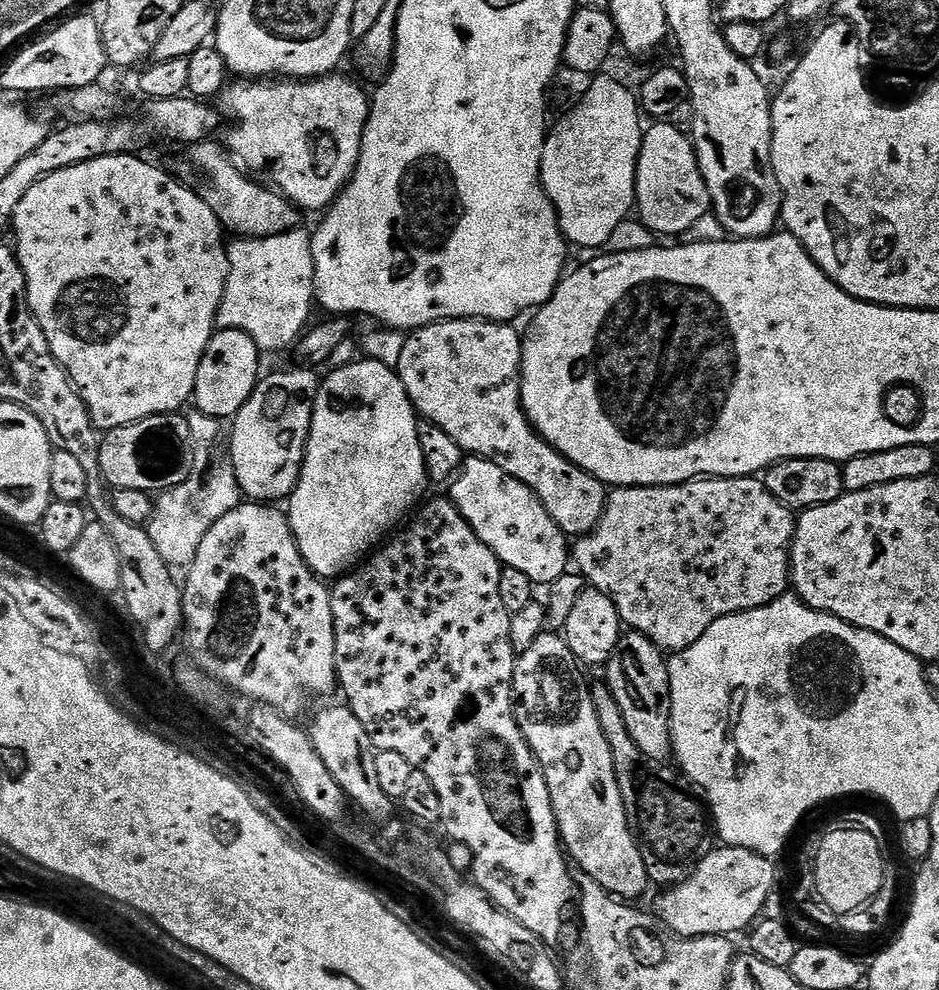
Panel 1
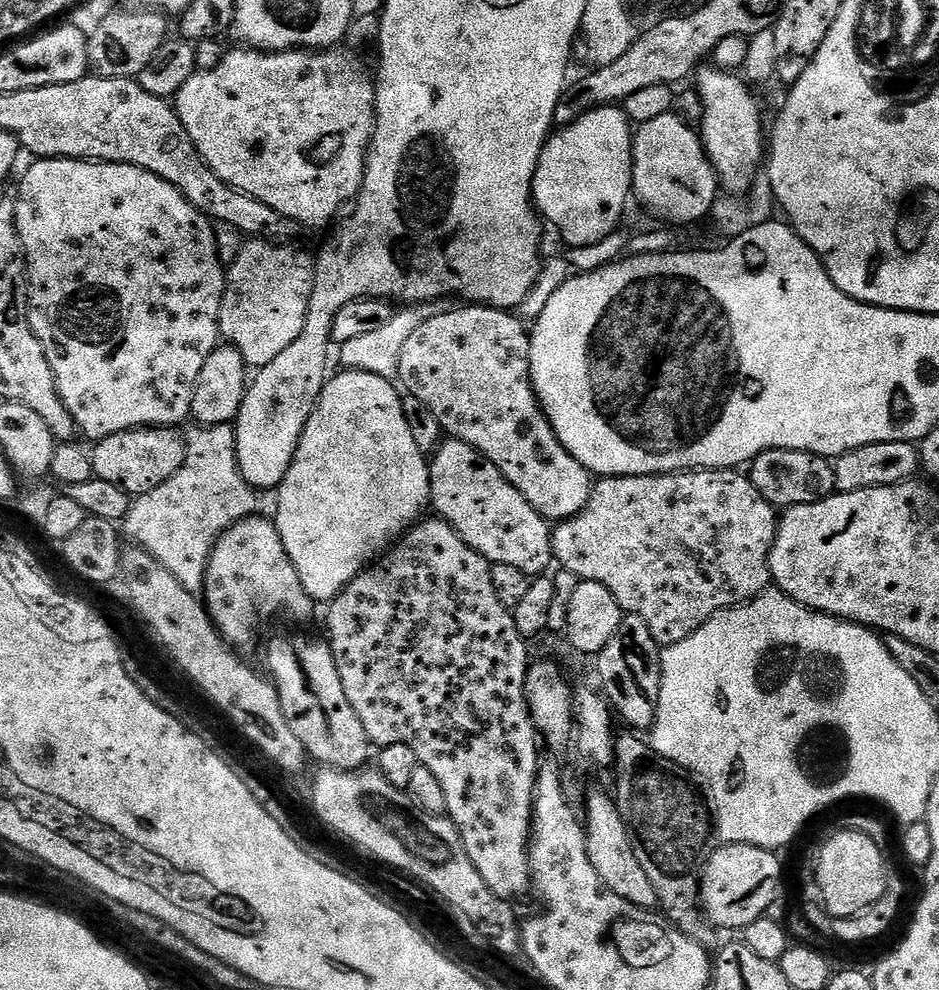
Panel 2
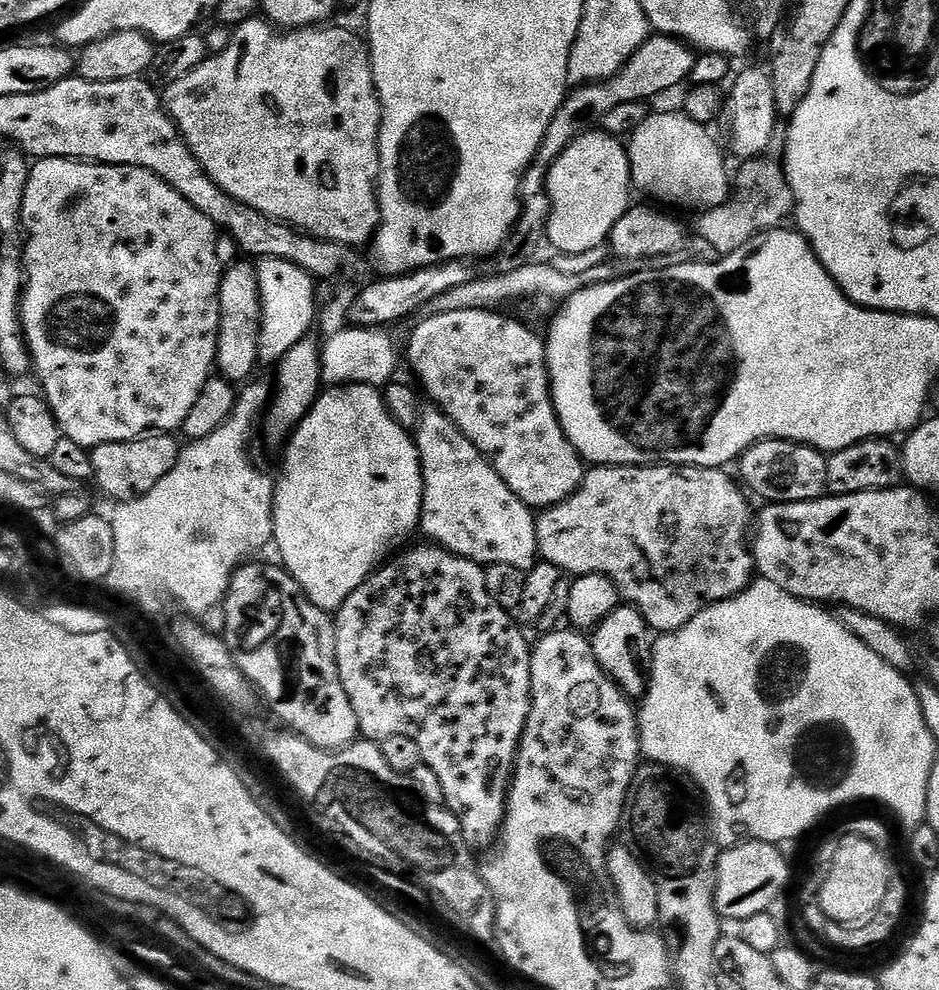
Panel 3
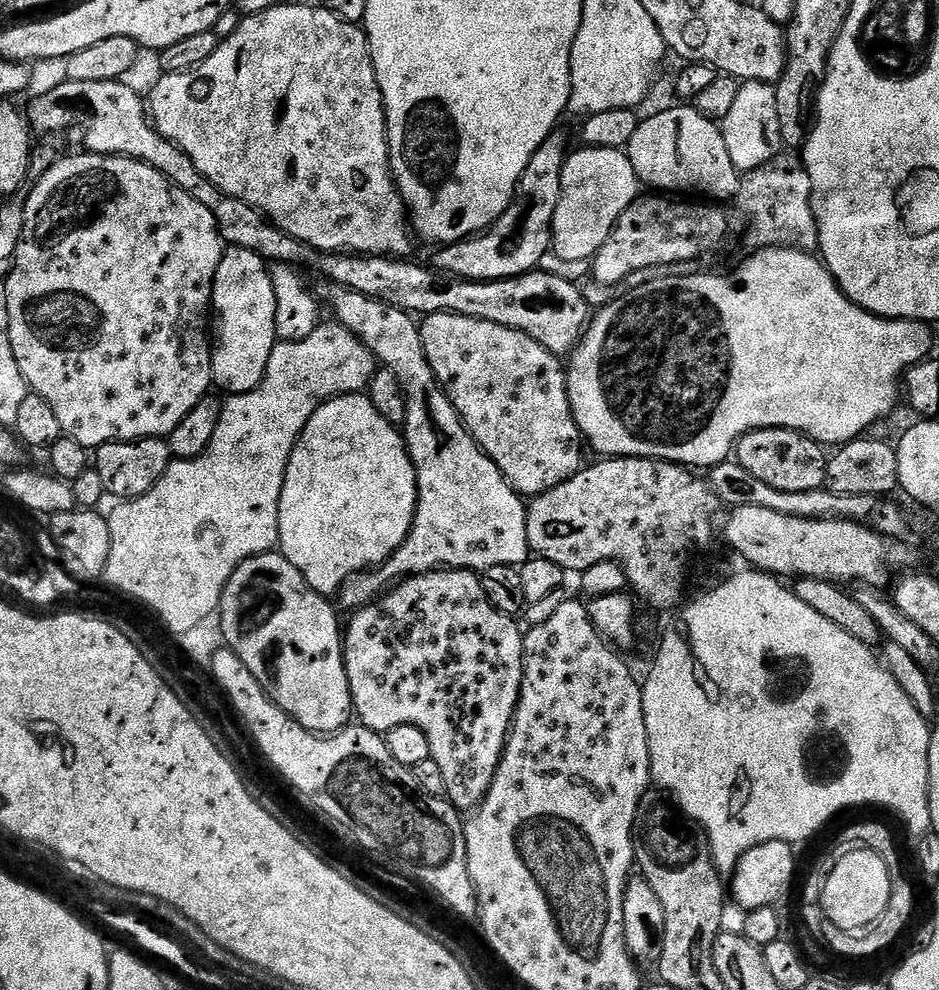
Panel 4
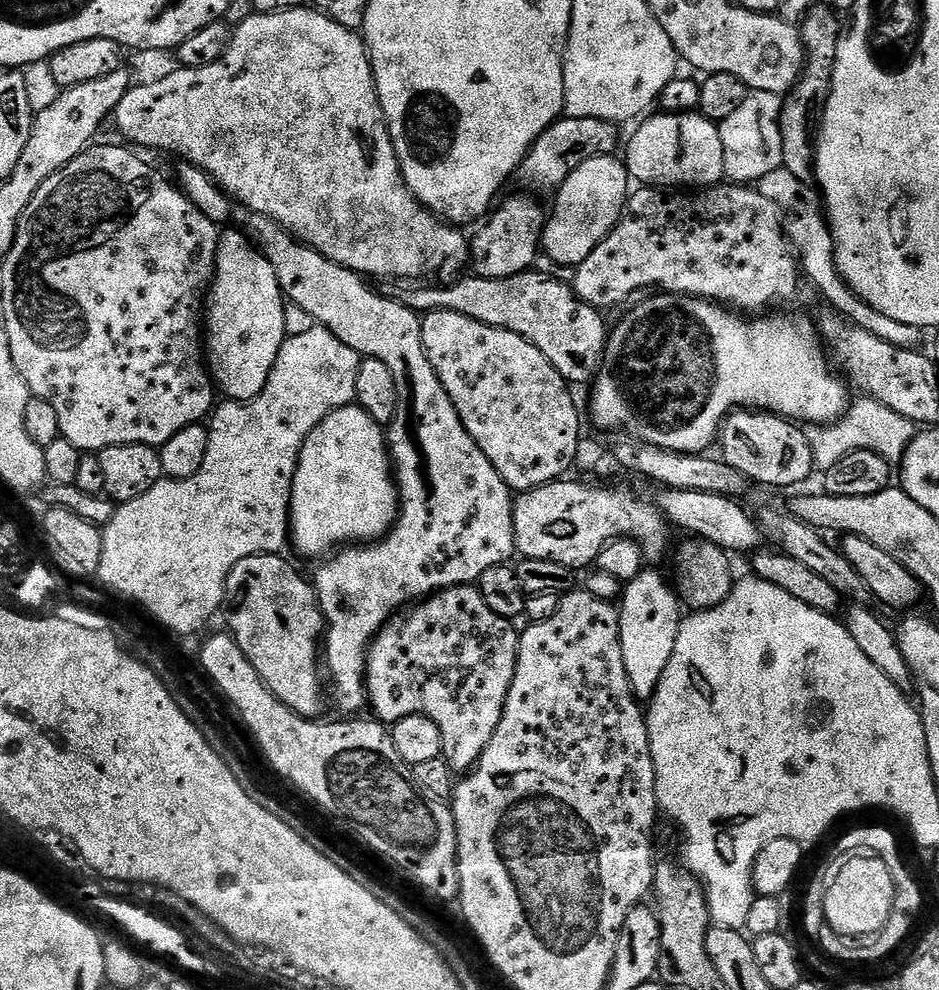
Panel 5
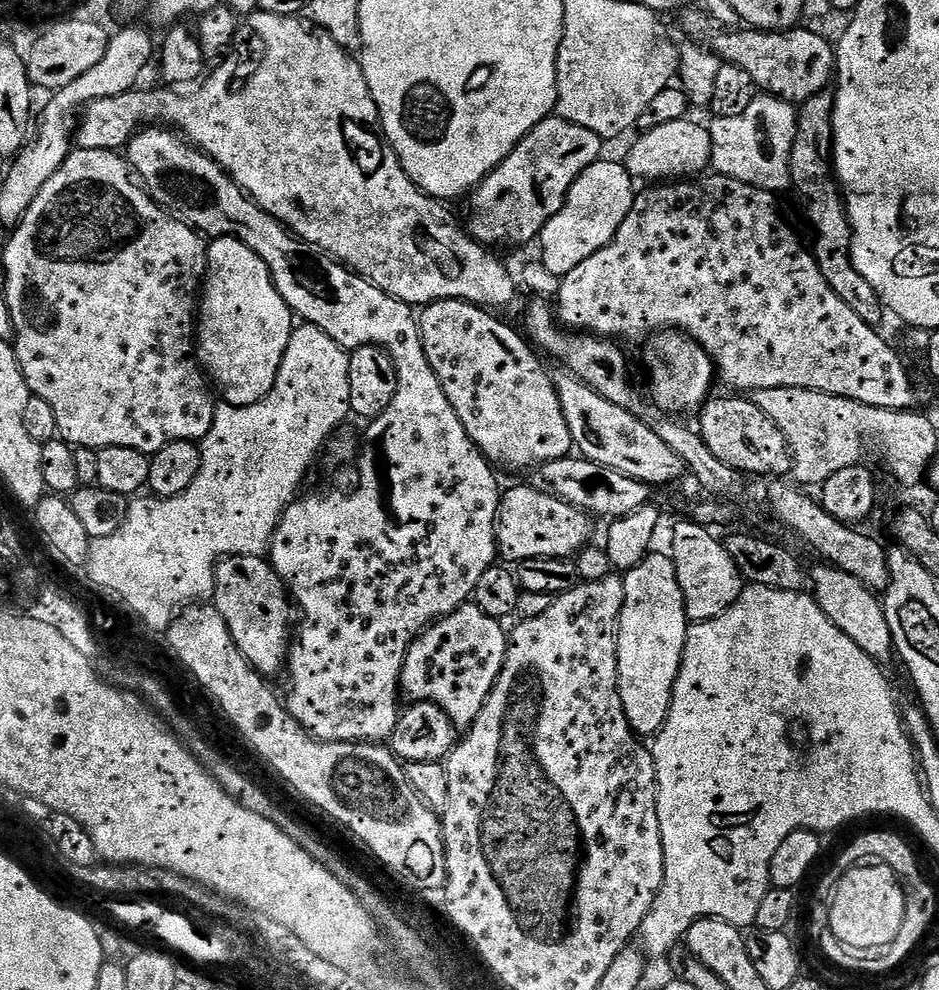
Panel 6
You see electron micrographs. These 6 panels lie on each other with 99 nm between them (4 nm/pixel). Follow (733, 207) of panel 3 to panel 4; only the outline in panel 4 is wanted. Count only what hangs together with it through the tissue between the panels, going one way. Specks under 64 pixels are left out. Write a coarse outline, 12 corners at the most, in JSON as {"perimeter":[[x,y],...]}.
{"perimeter":[[797,159],[741,177],[750,250],[815,253],[810,176]]}

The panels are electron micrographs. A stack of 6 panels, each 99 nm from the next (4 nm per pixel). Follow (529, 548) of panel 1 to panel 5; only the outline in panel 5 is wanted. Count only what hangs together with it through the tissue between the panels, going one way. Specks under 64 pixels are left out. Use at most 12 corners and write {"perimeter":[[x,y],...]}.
{"perimeter":[[256,216],[280,291],[398,386],[400,514],[314,579],[330,700],[381,628],[517,555],[421,317]]}

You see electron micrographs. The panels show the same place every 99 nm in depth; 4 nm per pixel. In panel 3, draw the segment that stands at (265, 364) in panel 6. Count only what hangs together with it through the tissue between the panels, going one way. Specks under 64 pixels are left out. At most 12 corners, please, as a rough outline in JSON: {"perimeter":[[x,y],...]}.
{"perimeter":[[255,267],[220,278],[216,368],[244,382],[260,359]]}

